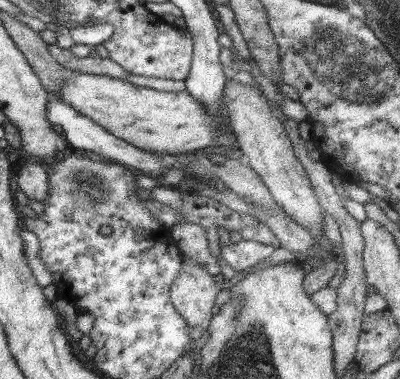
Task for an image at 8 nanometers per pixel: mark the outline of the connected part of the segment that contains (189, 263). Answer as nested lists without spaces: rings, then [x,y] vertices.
[[[184,257],[180,271],[170,286],[170,299],[176,311],[191,328],[200,326],[203,330],[207,330],[214,315],[211,312],[215,306],[215,298],[217,298],[222,287],[223,285],[216,282],[214,276],[209,274],[204,266],[194,263],[189,257]]]

